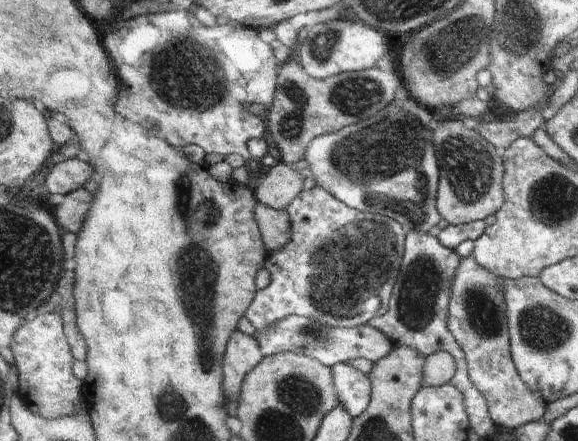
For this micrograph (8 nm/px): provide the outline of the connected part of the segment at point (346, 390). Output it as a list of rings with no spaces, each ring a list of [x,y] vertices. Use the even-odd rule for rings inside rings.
[[[345,362],[332,366],[332,371],[339,403],[356,418],[370,405],[371,381],[368,375]]]

